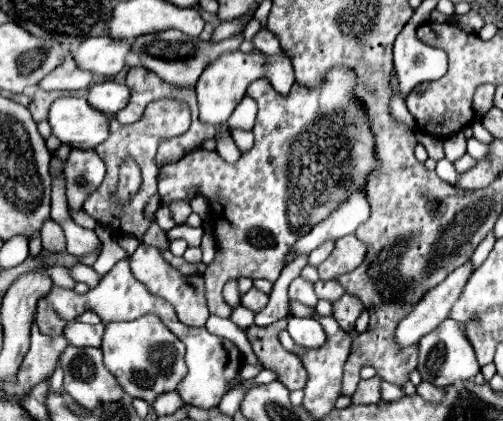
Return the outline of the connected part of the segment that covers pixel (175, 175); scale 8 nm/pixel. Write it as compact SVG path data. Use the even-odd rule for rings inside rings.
M334 66L318 88L310 90L294 82L288 96L278 94L268 80L256 80L248 86L248 96L258 102L254 124L256 142L250 152L244 152L236 164L228 164L216 150L198 148L176 164L162 166L158 176L162 202L169 204L185 197L191 201L197 194L206 196L210 202L210 220L214 224L218 248L202 278L206 284L208 310L220 318L230 318L232 313L232 308L222 298L222 288L228 280L248 276L253 280L275 282L280 276L280 262L286 258L292 244L308 234L322 218L328 218L350 194L364 192L368 176L378 168L378 158L374 156L374 130L364 104L356 96L354 70Z

